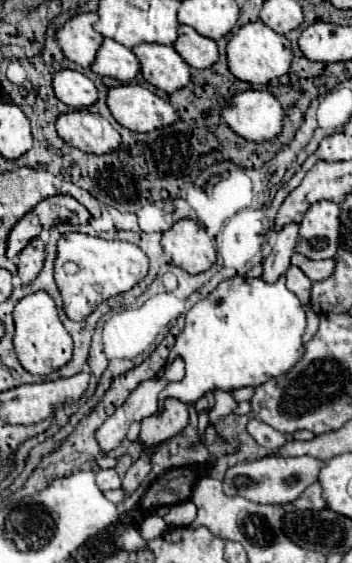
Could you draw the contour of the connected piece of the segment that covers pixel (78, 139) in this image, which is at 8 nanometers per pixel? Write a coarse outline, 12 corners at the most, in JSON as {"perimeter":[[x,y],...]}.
{"perimeter":[[86,108],[60,114],[56,132],[90,154],[120,146],[112,124]]}

